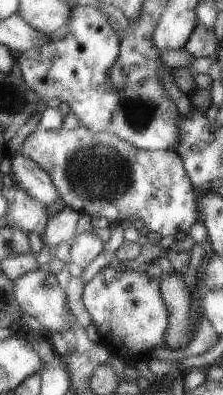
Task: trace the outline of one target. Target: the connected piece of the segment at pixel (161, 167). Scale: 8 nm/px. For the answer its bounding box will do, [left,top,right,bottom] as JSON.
[19,125,201,239]

